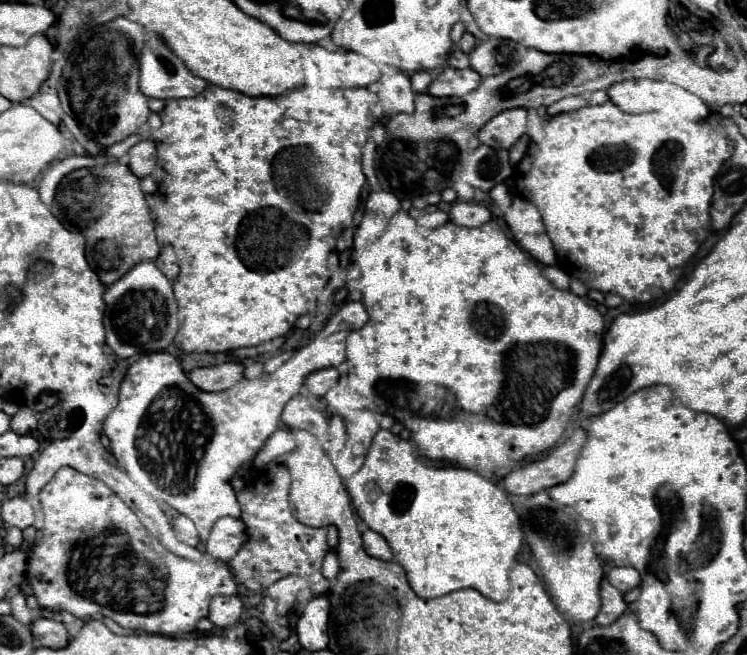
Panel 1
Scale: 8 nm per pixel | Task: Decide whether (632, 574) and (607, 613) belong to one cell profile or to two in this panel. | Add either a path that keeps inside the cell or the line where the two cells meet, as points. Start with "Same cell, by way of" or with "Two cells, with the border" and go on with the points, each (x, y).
Two cells, with the border (606, 574), (608, 575), (610, 582), (612, 582), (612, 584), (618, 590), (620, 590), (620, 592), (622, 592), (623, 595)

